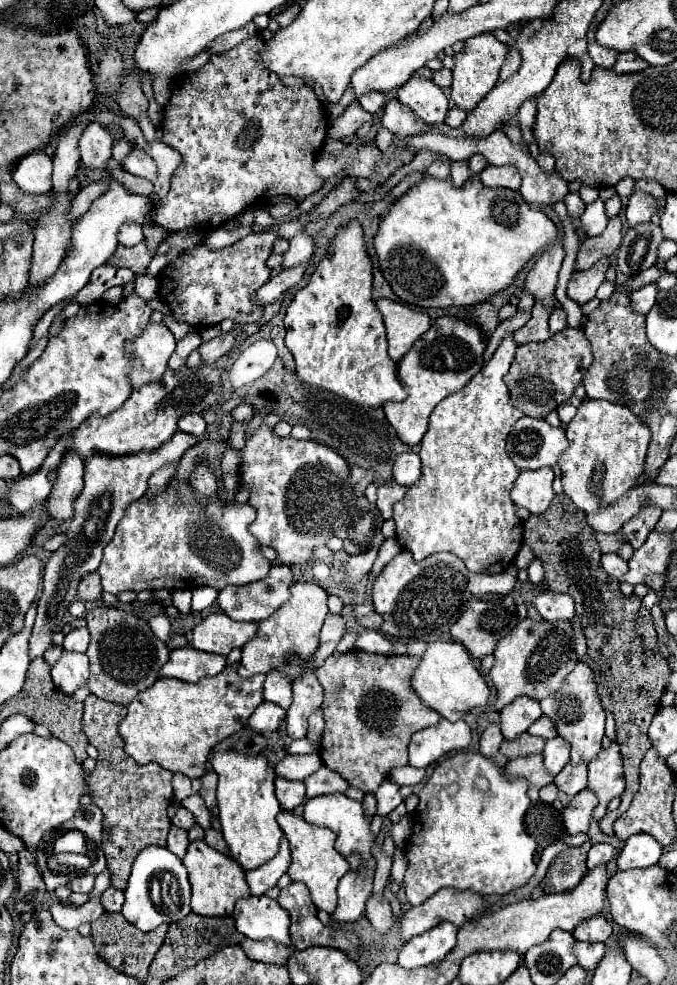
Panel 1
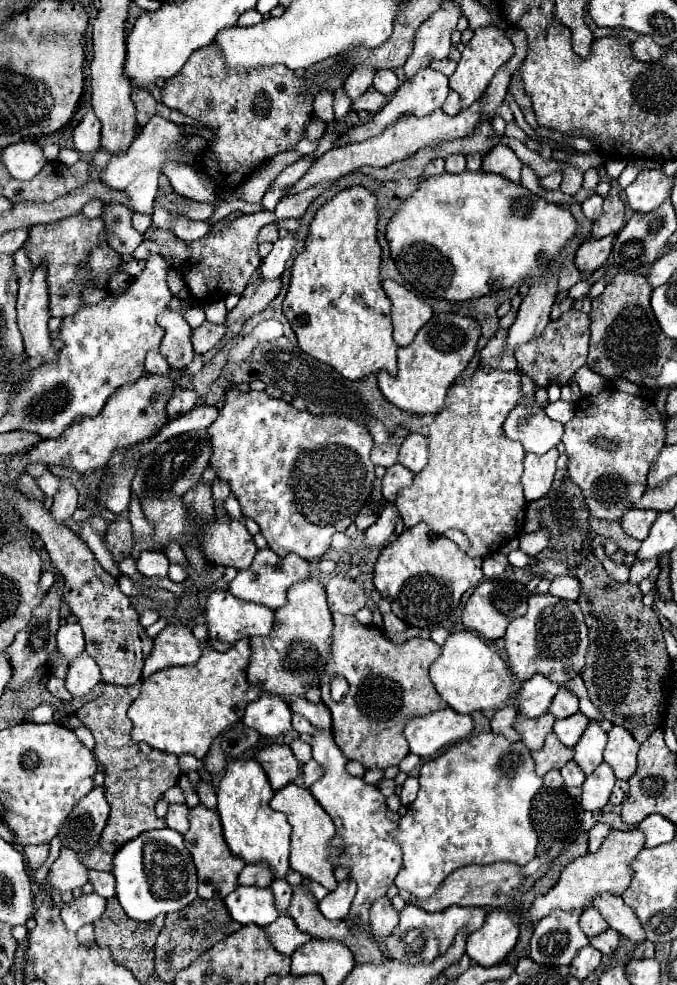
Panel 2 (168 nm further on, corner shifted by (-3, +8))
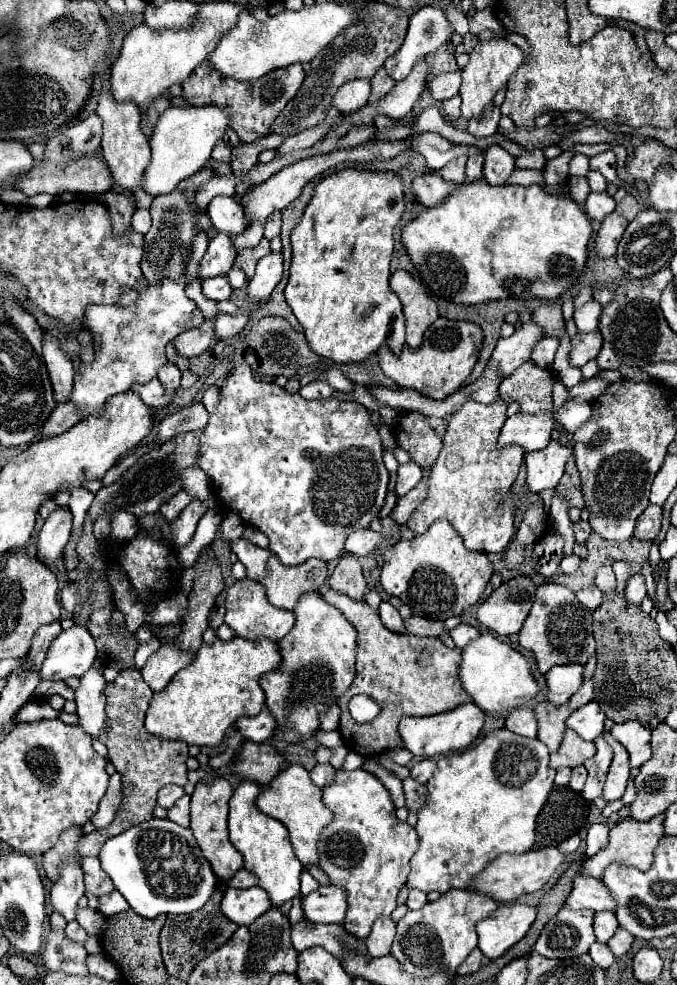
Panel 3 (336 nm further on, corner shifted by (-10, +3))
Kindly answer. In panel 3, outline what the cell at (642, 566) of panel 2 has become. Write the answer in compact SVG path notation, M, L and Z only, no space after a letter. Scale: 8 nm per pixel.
M635 574L633 578L629 578L627 582L627 588L625 588L625 596L631 604L639 606L641 600L647 596L647 590L645 590L645 578L641 574Z

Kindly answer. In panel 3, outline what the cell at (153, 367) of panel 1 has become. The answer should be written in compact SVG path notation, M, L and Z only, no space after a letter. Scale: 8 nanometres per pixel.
M165 364L165 366L159 370L157 378L161 380L161 384L163 384L163 388L165 388L165 390L169 390L169 392L175 392L175 390L179 388L181 370L179 370L175 364Z

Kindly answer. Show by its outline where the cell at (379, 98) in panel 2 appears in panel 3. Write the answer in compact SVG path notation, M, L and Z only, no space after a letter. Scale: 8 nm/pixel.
M381 66L375 72L375 76L371 78L371 102L383 98L383 94L387 94L391 90L391 86L395 86L395 80L391 80L391 76L385 70L385 66Z

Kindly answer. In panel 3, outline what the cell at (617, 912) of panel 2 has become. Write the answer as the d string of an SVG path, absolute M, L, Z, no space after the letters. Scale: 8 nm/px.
M583 872L575 874L565 906L569 906L571 910L591 908L595 912L601 912L601 910L615 912L615 902L611 902L611 896L607 894L607 888L603 886L603 882L597 878L585 876Z

